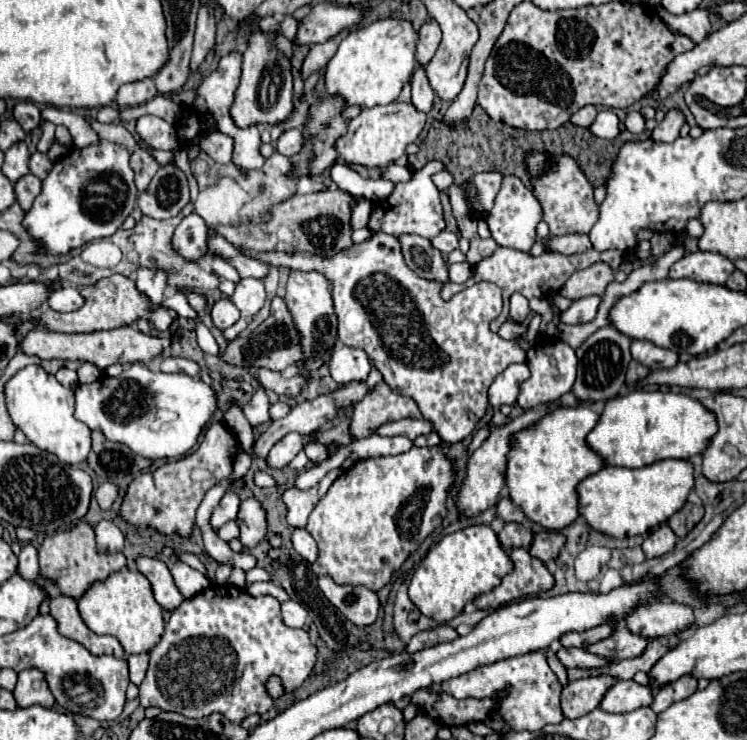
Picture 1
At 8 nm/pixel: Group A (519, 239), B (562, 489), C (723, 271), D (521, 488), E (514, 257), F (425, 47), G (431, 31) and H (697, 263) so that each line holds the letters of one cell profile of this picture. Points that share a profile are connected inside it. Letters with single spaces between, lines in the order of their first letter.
A
B D
C H
E
F G

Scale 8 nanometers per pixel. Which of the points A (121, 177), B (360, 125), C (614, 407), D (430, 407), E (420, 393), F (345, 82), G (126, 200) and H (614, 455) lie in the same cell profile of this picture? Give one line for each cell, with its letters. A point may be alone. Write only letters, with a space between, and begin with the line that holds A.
A G
B
C H
D E
F

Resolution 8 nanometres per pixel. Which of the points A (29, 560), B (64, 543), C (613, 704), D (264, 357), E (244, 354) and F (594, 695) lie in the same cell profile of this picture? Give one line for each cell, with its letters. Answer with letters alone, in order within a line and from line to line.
A
B
C
D E
F

